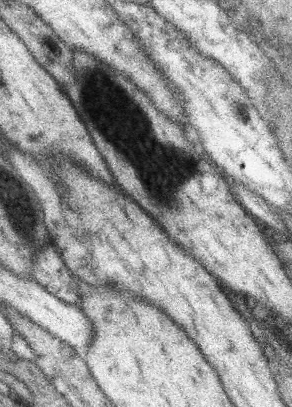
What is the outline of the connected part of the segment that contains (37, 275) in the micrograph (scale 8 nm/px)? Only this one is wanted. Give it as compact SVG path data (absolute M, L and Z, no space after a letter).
M48 238L48 244L45 244L42 246L41 250L38 250L38 253L35 255L34 262L32 266L32 279L39 284L39 286L42 286L47 292L50 292L51 294L54 294L61 302L64 302L65 304L69 305L76 305L81 300L81 295L77 293L77 283L73 278L71 277L71 272L68 270L68 268L64 265L64 262L62 261L61 255L57 251L57 248L55 245L52 245L49 243Z

